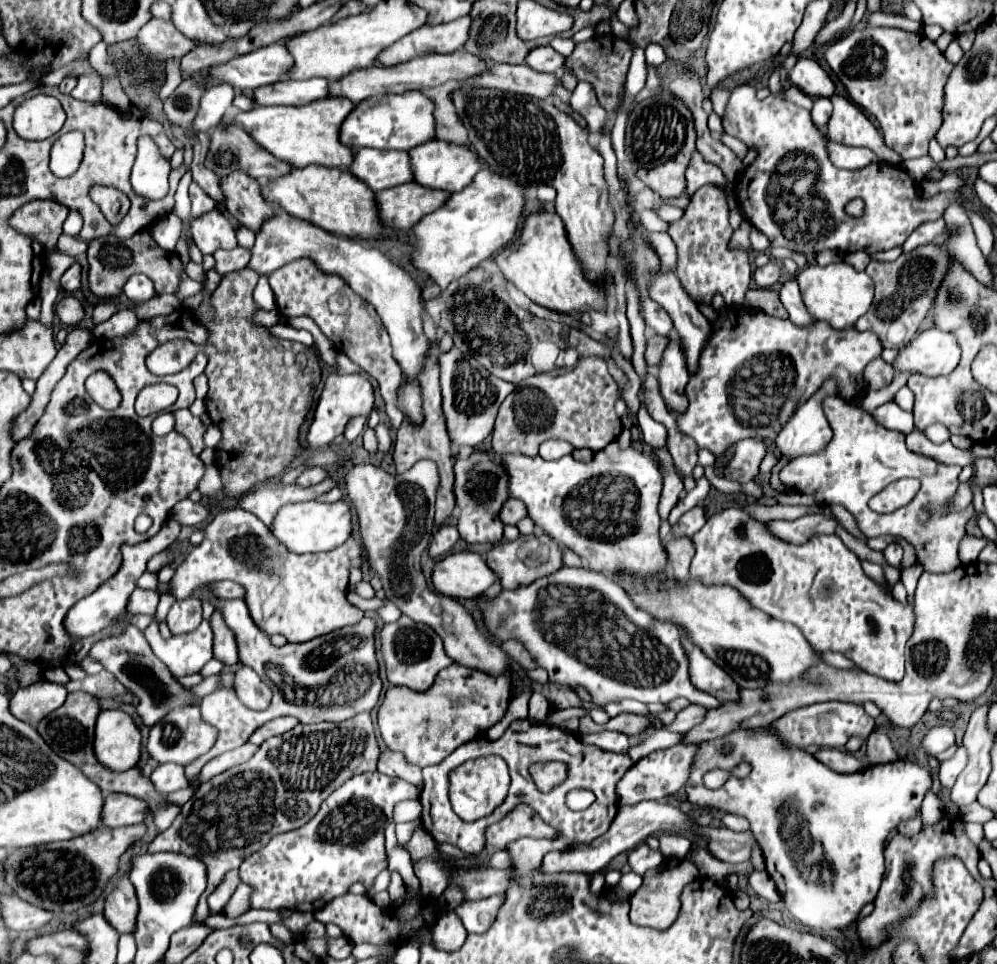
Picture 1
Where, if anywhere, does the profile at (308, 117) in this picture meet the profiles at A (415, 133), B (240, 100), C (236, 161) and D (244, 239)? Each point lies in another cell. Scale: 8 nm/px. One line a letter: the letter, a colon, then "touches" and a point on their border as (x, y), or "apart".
A: touches (342, 126)
B: touches (248, 110)
C: touches (262, 146)
D: apart

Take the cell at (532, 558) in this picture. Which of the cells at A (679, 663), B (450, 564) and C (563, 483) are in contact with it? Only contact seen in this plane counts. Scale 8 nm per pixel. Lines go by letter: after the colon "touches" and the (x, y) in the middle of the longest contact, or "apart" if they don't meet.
A: touches (535, 580)
B: touches (491, 568)
C: touches (551, 537)

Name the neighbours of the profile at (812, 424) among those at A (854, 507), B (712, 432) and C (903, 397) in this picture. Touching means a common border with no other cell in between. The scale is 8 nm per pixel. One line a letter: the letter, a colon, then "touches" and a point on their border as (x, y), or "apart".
A: touches (828, 425)
B: touches (805, 399)
C: apart

